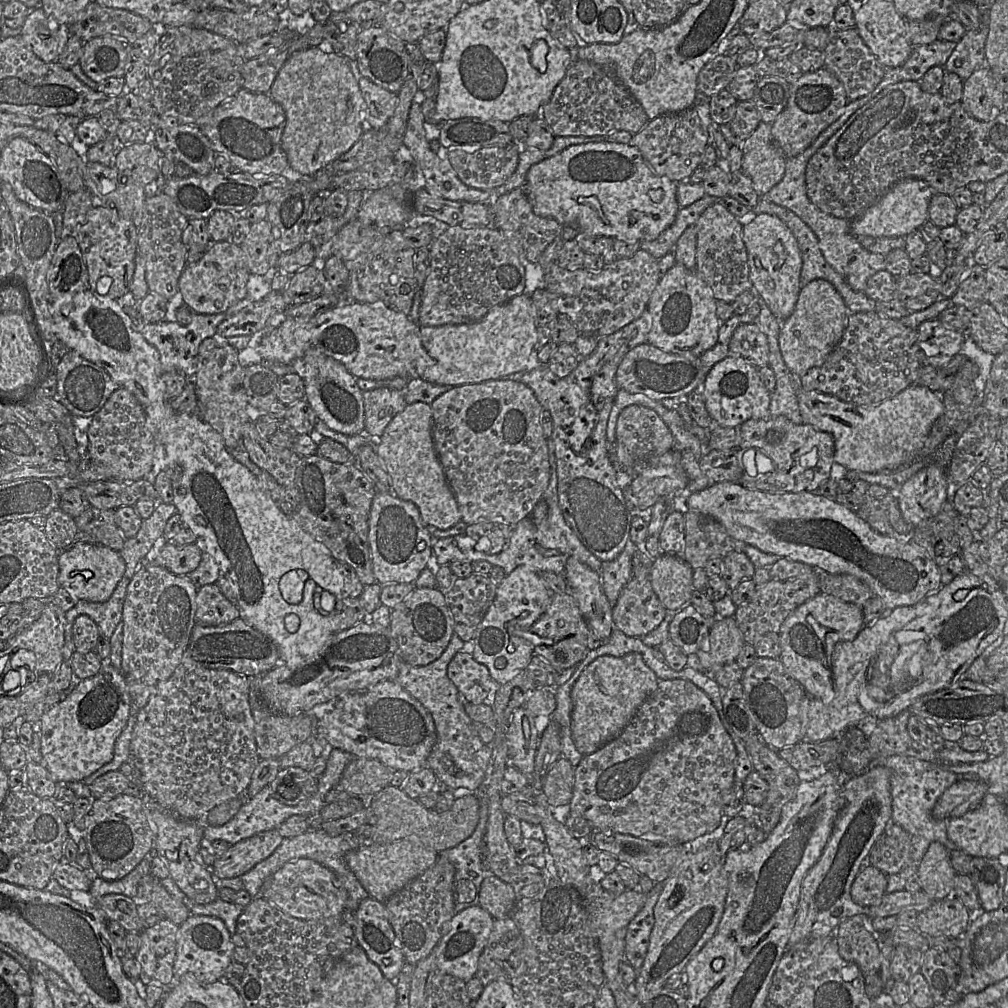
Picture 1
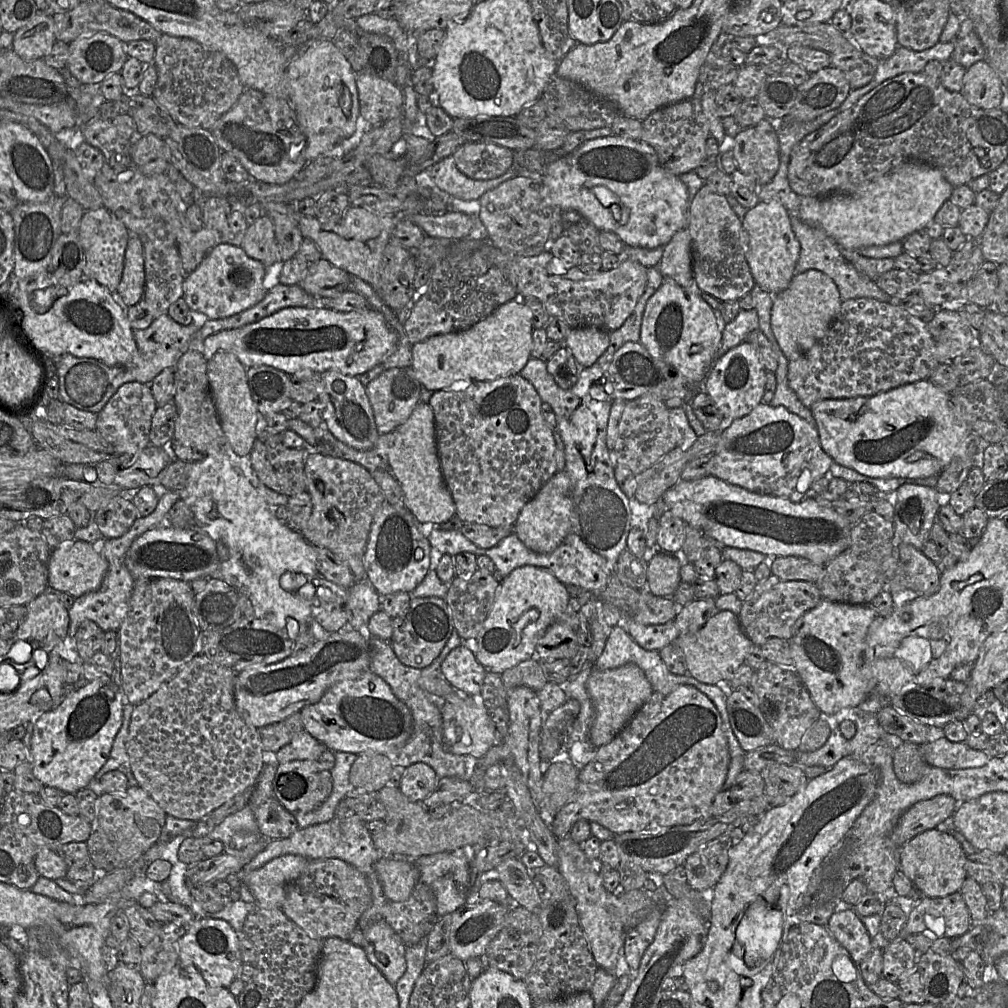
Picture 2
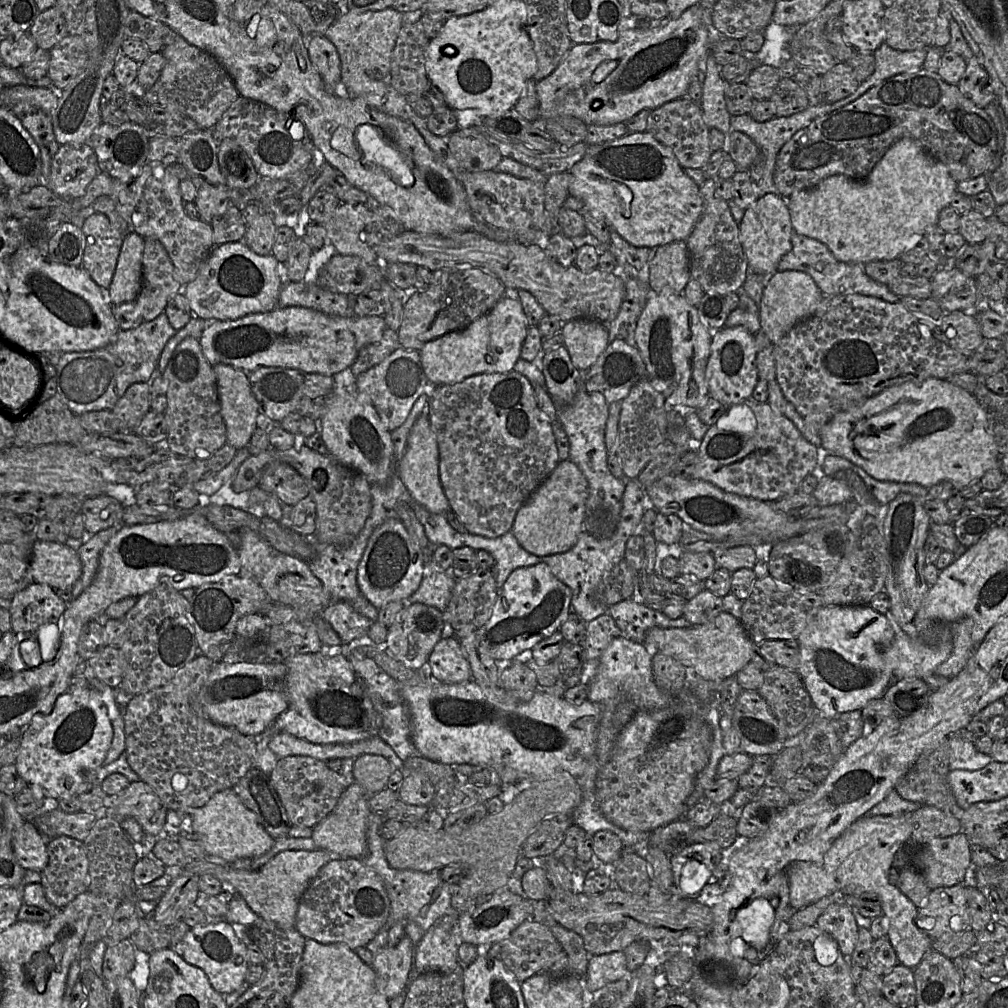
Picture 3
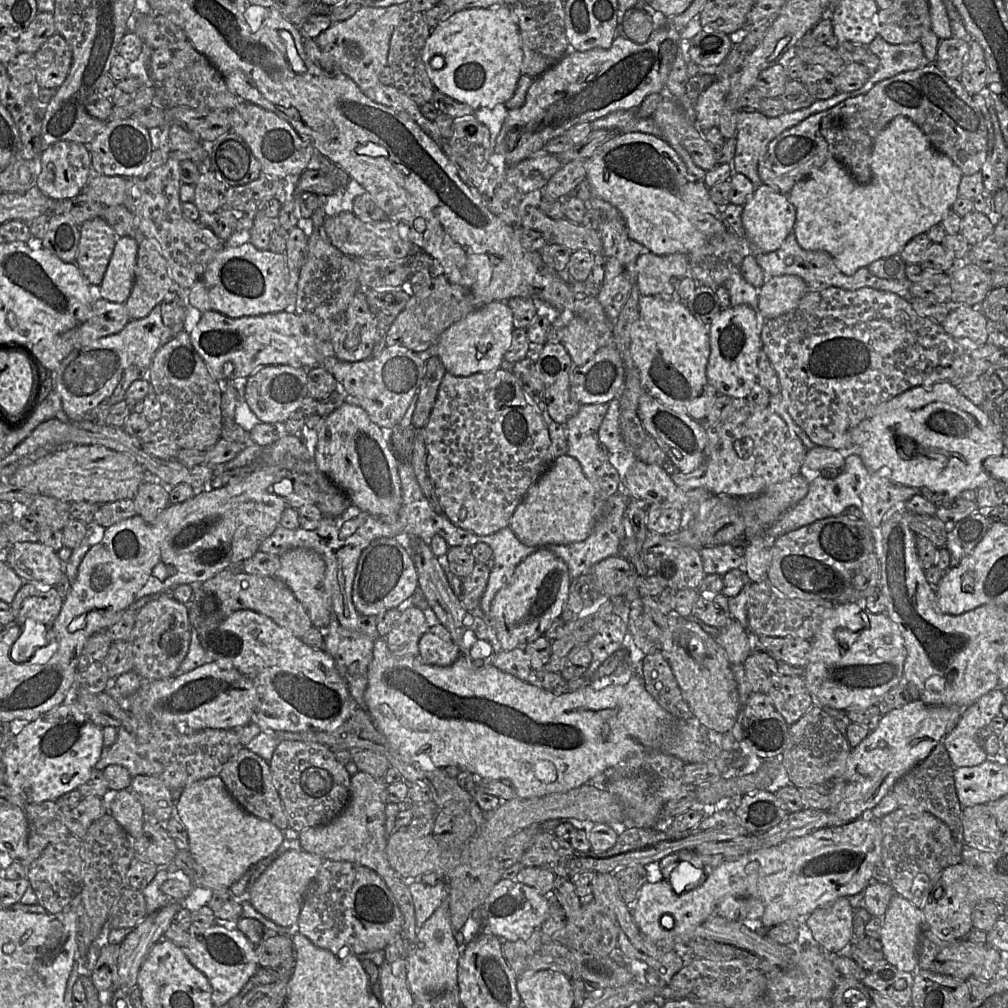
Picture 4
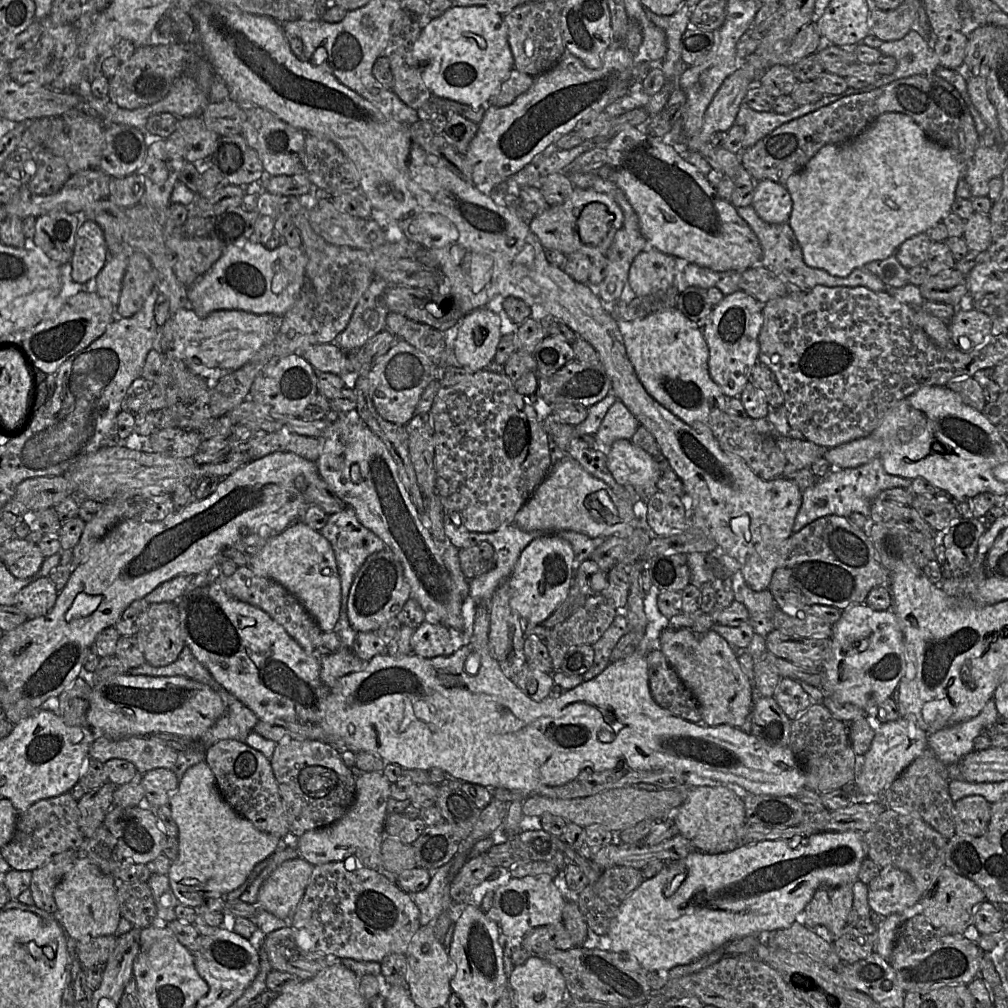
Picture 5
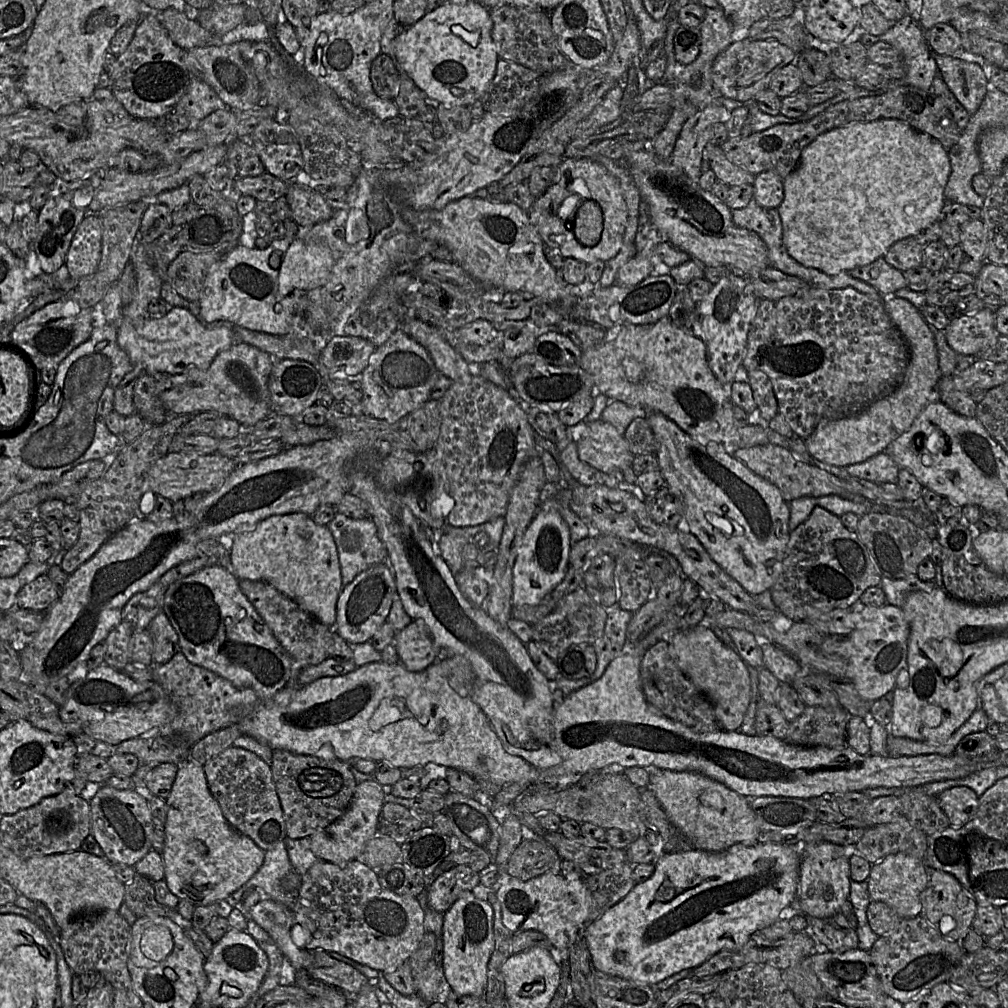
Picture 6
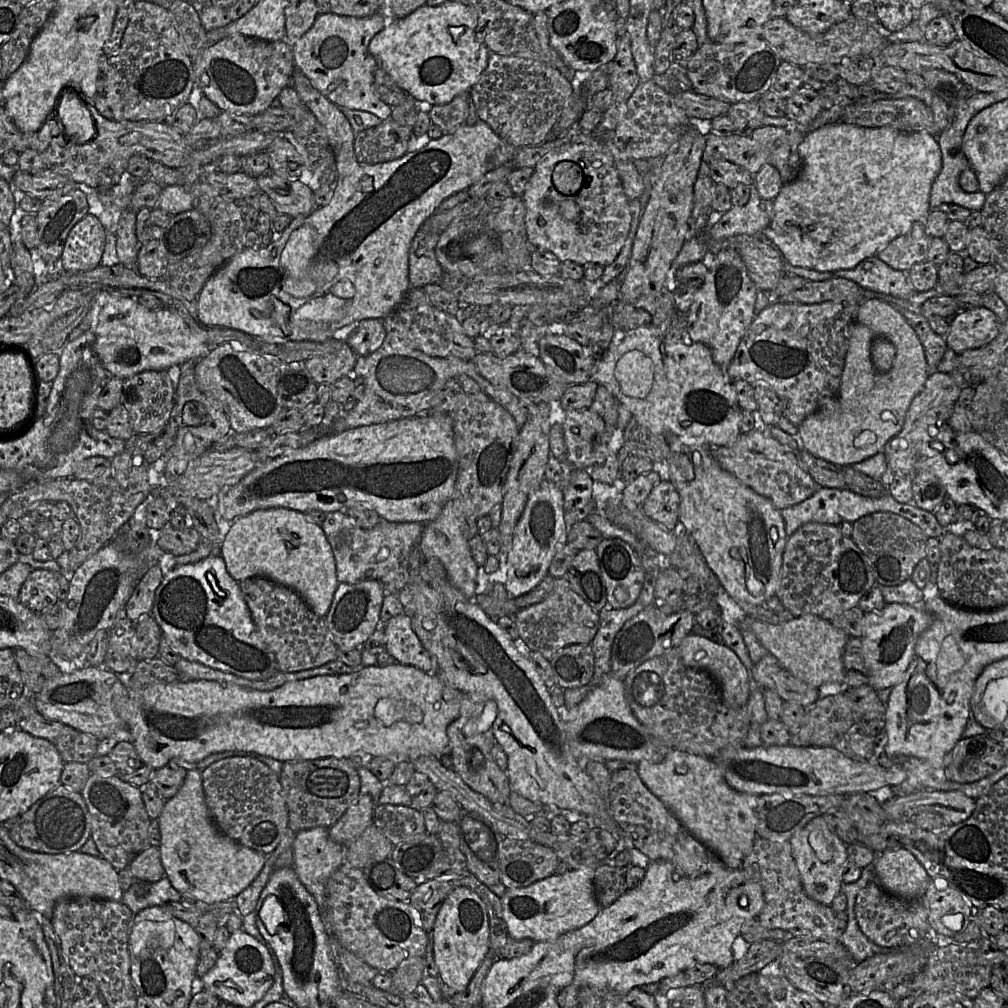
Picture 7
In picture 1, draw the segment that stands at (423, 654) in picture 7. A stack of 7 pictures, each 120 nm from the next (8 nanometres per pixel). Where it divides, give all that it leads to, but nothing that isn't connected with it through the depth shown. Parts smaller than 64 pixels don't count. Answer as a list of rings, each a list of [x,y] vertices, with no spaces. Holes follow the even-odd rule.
[[[459,651],[450,661],[447,675],[465,699],[473,704],[483,704],[491,690],[498,692],[497,684],[488,668],[476,662],[469,652]]]

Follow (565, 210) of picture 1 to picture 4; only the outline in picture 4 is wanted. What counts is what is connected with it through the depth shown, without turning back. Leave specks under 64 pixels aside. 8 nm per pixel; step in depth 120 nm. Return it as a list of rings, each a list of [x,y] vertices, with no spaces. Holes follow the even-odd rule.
[[[643,132],[620,133],[585,161],[592,194],[614,206],[625,220],[629,237],[656,255],[689,255],[725,230],[722,209],[711,199],[704,181],[690,174],[674,148],[662,137]]]

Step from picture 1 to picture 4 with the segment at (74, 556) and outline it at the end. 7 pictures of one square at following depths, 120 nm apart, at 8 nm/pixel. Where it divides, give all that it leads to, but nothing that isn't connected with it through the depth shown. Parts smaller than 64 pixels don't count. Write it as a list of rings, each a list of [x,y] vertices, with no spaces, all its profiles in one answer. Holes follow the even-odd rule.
[[[20,542],[9,546],[3,558],[23,580],[54,586],[64,573],[57,552],[38,542]]]

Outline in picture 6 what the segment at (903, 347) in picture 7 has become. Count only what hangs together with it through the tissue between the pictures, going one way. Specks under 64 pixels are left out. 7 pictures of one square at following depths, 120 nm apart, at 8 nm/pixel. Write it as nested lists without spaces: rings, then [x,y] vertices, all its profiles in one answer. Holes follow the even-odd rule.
[[[886,294],[883,302],[886,313],[909,353],[908,372],[891,394],[856,415],[821,423],[808,438],[803,439],[809,454],[818,462],[848,467],[866,461],[885,451],[892,441],[906,432],[926,405],[940,401],[935,328],[928,323],[920,308],[899,300],[897,295]]]

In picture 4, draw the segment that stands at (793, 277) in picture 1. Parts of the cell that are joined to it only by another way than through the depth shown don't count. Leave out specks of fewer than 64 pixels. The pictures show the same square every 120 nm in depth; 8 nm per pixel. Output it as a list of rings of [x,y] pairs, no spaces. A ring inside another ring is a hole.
[[[764,183],[756,187],[750,201],[743,206],[742,223],[746,236],[753,249],[760,253],[779,249],[793,231],[795,222],[796,210],[788,195],[781,194]]]

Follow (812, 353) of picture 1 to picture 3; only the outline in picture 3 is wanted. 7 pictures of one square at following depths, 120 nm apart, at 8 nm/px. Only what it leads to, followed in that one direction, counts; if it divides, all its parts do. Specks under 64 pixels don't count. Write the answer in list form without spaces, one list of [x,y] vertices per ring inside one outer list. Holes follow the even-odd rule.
[[[776,271],[767,279],[759,304],[761,331],[775,345],[801,320],[812,316],[824,295],[813,278],[801,271]]]

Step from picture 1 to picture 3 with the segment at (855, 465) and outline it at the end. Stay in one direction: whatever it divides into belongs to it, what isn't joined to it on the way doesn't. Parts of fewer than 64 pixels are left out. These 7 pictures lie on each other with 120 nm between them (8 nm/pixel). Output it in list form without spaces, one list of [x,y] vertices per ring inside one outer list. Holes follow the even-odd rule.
[[[929,377],[924,380],[912,380],[885,389],[879,394],[867,399],[848,410],[836,414],[819,432],[821,450],[823,453],[831,453],[843,457],[862,468],[871,477],[879,481],[915,483],[930,488],[933,485],[949,481],[955,489],[961,490],[972,482],[980,480],[983,475],[995,466],[1000,465],[1000,455],[994,436],[991,432],[990,423],[985,410],[976,398],[965,390],[955,386],[948,380]]]

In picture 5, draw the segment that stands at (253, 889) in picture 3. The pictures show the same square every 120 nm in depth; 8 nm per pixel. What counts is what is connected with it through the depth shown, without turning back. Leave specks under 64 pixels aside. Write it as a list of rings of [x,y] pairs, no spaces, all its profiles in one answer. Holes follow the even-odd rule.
[[[303,858],[283,862],[261,885],[257,904],[274,916],[291,920],[309,883],[314,866]]]

